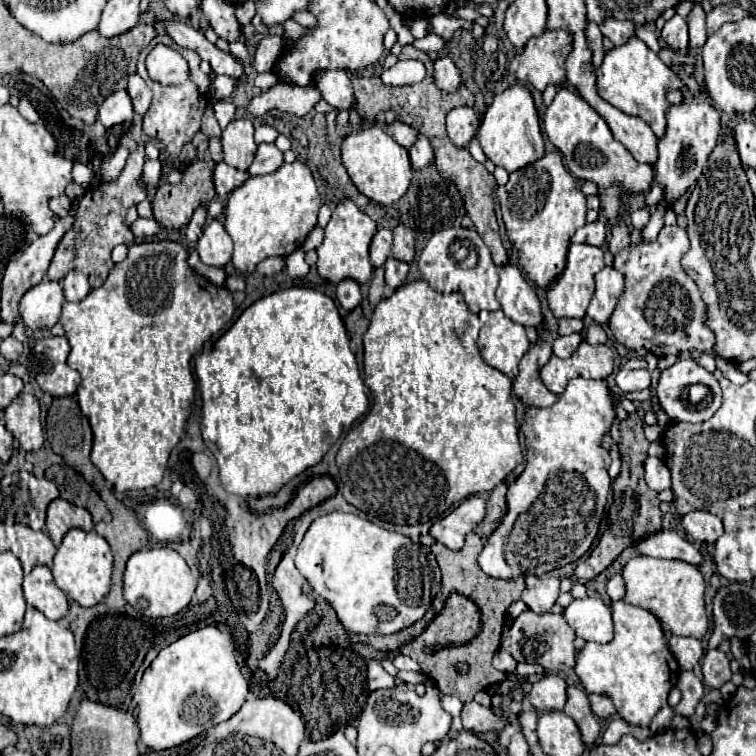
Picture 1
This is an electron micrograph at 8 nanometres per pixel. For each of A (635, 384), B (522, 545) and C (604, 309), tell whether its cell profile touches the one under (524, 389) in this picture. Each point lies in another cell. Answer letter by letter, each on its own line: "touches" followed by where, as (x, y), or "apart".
A: apart
B: touches (544, 407)
C: apart

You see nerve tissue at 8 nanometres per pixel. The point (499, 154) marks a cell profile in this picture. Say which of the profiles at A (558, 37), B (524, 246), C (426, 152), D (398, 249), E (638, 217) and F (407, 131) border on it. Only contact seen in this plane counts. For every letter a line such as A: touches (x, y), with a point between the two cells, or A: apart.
A: touches (523, 83)
B: touches (527, 164)
C: apart
D: apart
E: apart
F: apart

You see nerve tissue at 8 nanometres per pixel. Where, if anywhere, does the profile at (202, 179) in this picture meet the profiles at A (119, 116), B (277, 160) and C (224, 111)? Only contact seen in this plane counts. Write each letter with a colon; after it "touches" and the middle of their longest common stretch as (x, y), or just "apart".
A: apart
B: apart
C: apart

